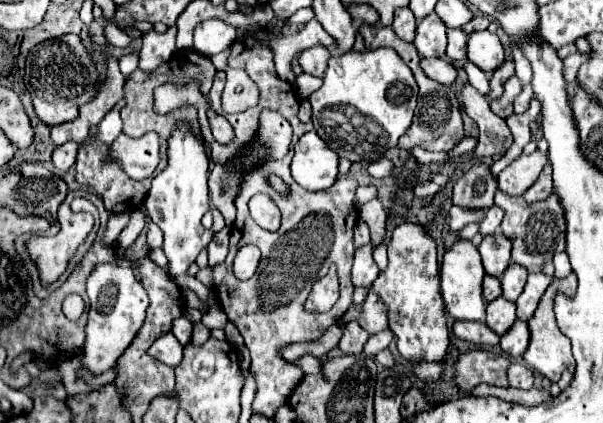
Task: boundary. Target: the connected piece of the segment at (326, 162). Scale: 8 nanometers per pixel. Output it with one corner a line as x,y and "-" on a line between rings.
307,132
295,146
291,174
305,190
327,190
337,180
339,156
333,152
317,132

